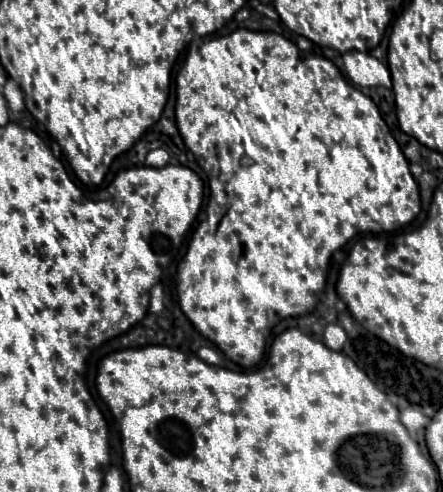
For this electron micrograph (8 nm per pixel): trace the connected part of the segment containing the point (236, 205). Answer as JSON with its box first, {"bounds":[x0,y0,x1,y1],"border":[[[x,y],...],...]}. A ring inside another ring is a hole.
{"bounds":[176,29,420,369],"border":[[[238,29],[226,37],[210,39],[202,43],[196,51],[190,51],[182,69],[176,75],[176,125],[180,129],[180,135],[186,143],[186,147],[194,153],[198,165],[208,175],[210,185],[210,203],[206,207],[208,219],[198,225],[194,231],[188,251],[184,259],[178,265],[178,277],[176,277],[176,289],[178,289],[178,301],[186,317],[194,323],[194,327],[234,363],[238,363],[244,369],[256,367],[266,351],[266,341],[274,329],[274,325],[280,319],[286,317],[302,317],[314,311],[320,293],[326,285],[326,273],[330,257],[334,251],[342,249],[350,239],[354,239],[358,233],[392,233],[402,227],[406,227],[418,213],[420,213],[420,191],[418,183],[410,175],[408,161],[404,153],[400,151],[400,145],[390,135],[388,125],[384,123],[378,107],[374,101],[366,95],[362,95],[356,87],[352,87],[340,69],[314,53],[300,53],[300,49],[284,39],[278,33],[254,33],[246,29]],[[248,157],[248,165],[242,163],[242,159]]]}

